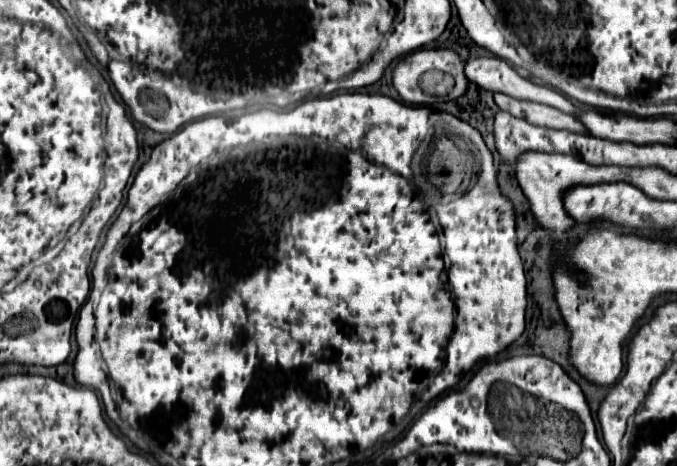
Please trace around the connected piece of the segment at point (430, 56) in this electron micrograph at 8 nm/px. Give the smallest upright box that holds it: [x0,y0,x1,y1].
[392,49,464,105]

